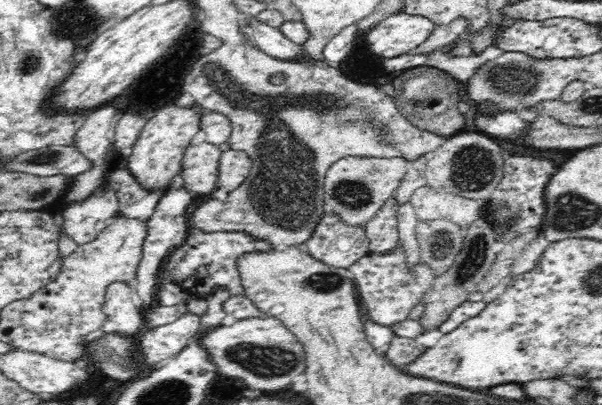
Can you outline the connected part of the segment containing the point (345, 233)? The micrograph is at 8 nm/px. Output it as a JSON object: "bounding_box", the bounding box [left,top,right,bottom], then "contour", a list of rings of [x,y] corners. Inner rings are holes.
{"bounding_box":[305,212,371,269],"contour":[[[325,212],[311,238],[305,241],[308,254],[315,260],[343,269],[371,253],[369,243],[365,225],[347,224],[334,212]]]}

